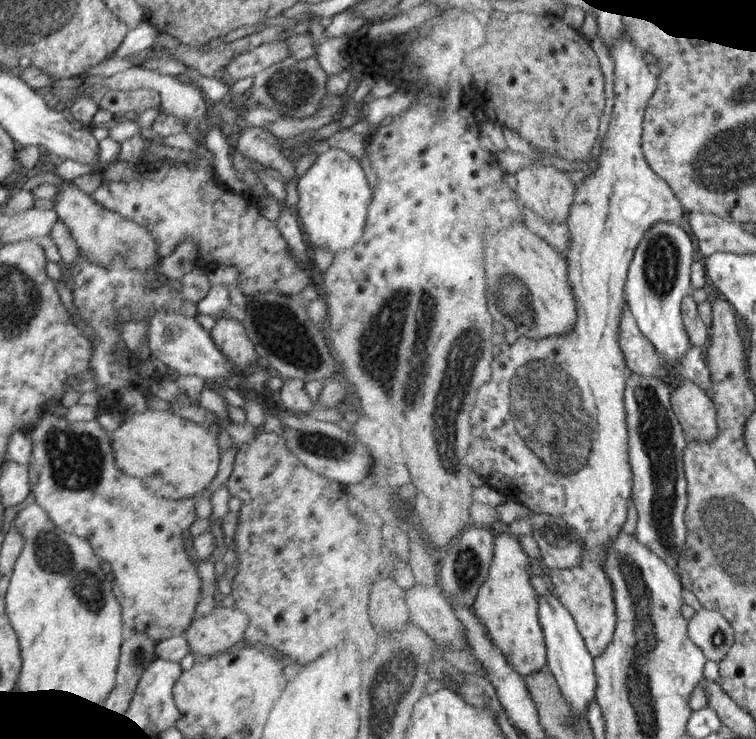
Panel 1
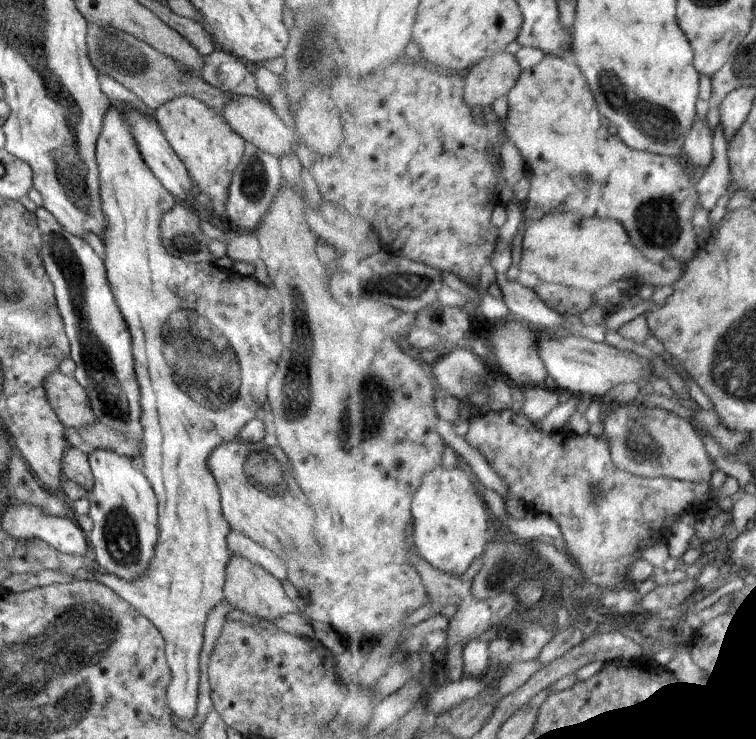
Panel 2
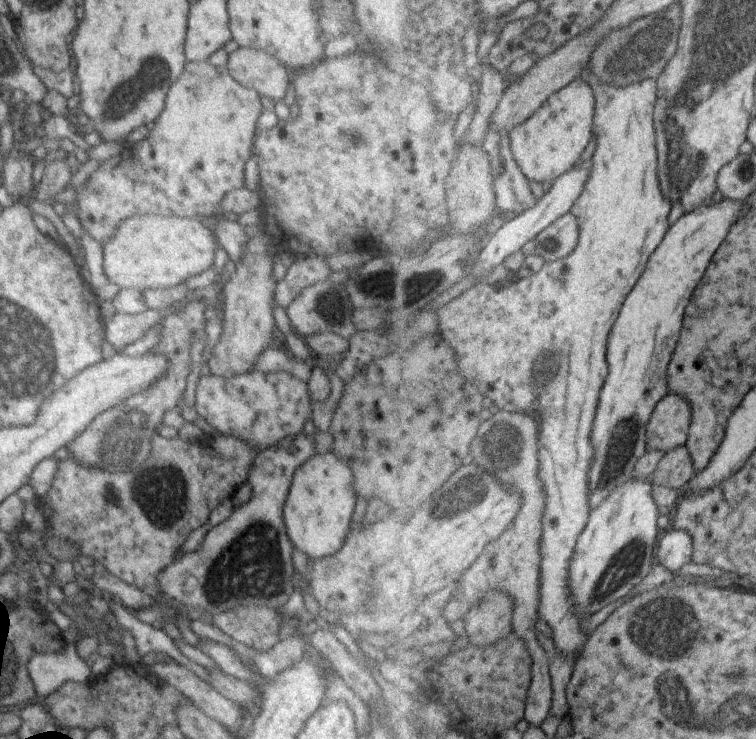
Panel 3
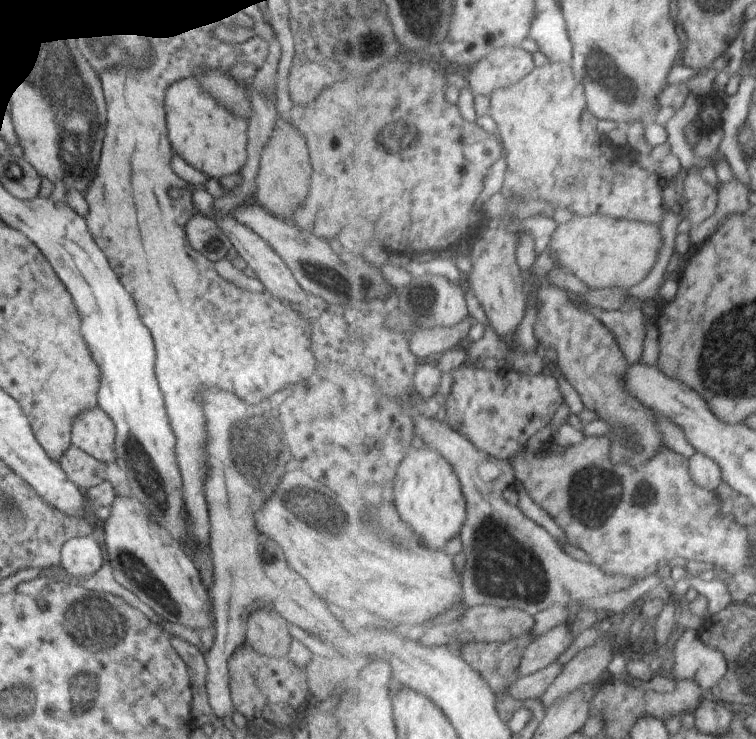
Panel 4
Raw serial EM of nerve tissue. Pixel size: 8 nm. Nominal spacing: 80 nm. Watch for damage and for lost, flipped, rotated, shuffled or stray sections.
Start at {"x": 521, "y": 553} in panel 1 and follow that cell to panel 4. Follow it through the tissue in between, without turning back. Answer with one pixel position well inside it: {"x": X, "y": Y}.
{"x": 204, "y": 134}

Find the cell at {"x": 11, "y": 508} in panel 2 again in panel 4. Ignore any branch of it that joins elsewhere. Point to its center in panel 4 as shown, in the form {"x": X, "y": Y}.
{"x": 81, "y": 557}

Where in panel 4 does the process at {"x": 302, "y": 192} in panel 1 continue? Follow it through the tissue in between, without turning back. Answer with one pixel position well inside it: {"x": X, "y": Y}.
{"x": 429, "y": 495}

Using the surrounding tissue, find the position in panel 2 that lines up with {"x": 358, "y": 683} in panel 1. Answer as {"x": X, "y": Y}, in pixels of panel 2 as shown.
{"x": 339, "y": 58}

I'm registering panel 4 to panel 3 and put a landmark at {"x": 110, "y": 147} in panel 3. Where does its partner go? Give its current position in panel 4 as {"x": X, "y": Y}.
{"x": 645, "y": 147}

